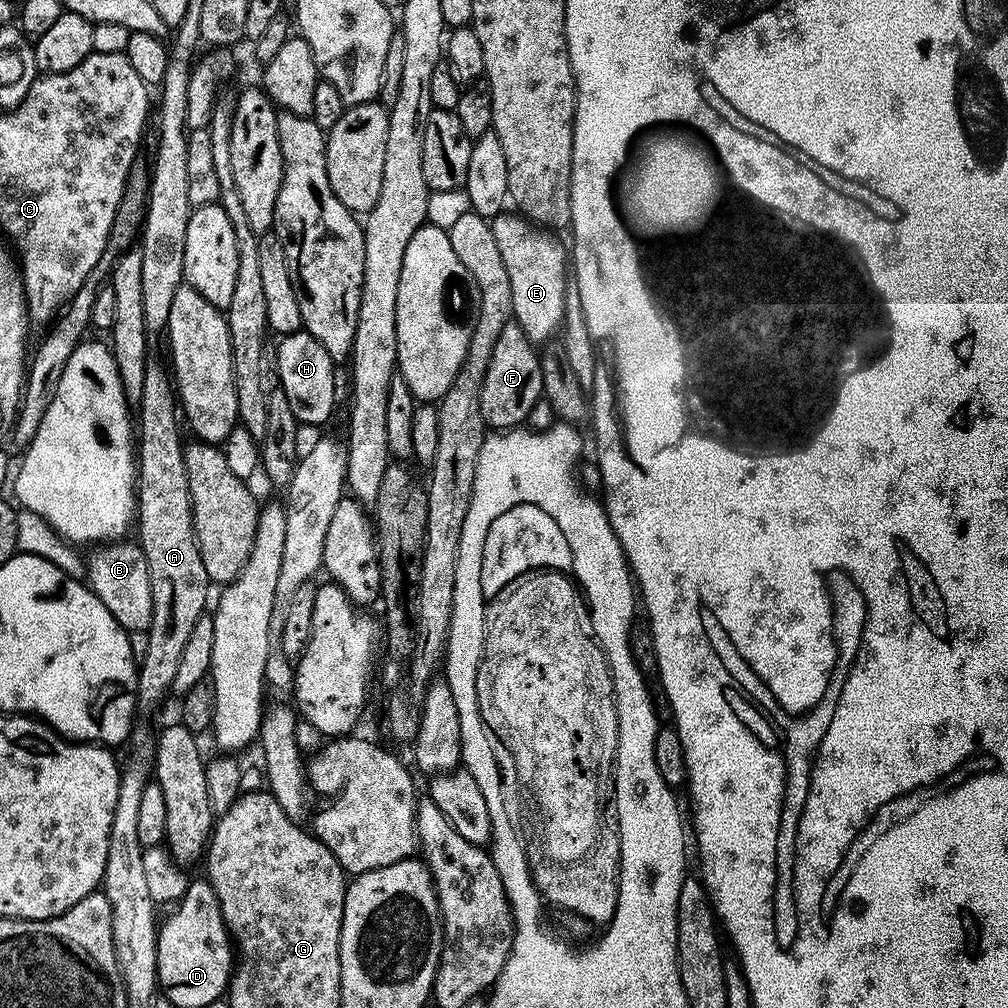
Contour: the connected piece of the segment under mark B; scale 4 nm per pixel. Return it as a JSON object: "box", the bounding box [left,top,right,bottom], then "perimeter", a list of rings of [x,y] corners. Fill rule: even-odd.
{"box":[87,542,152,633],"perimeter":[[[108,542],[97,547],[88,560],[87,583],[92,592],[114,614],[114,618],[129,633],[143,633],[152,621],[152,583],[146,566],[146,554],[139,543]]]}

